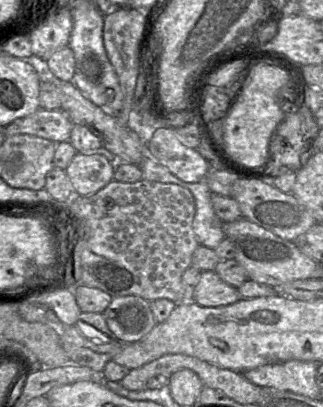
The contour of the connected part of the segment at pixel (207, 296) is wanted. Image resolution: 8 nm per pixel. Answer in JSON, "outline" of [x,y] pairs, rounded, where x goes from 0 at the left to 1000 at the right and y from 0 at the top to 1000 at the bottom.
{"outline":[[[628,666],[594,717],[594,740],[632,754],[712,749],[743,735],[737,710],[693,693],[666,666]]]}

